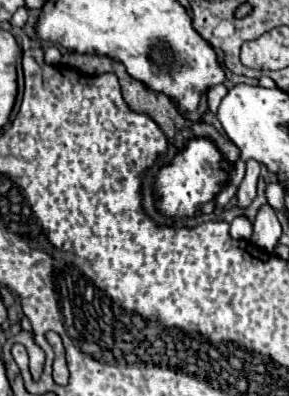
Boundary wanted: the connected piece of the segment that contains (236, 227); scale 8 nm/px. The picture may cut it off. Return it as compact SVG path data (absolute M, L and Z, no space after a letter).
M239 216L231 222L231 236L233 238L243 238L243 240L249 240L253 234L253 226L251 222L245 218L245 216Z

